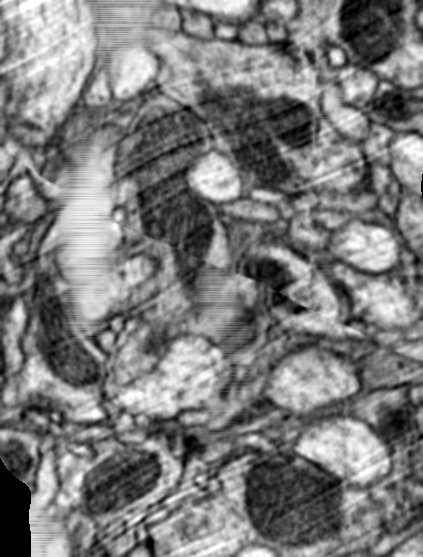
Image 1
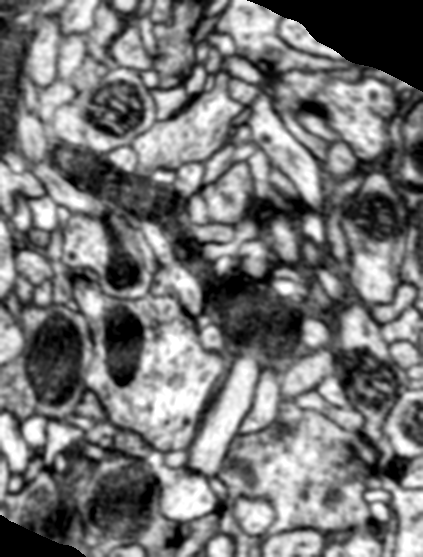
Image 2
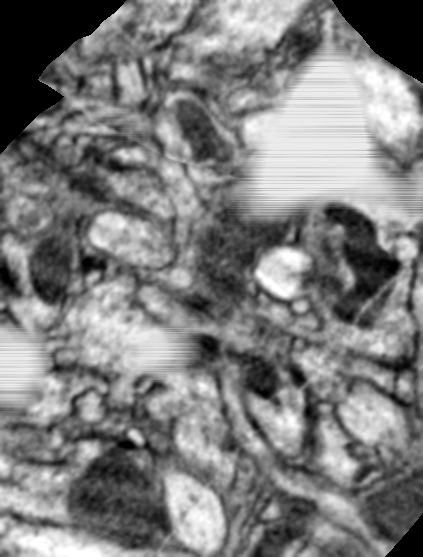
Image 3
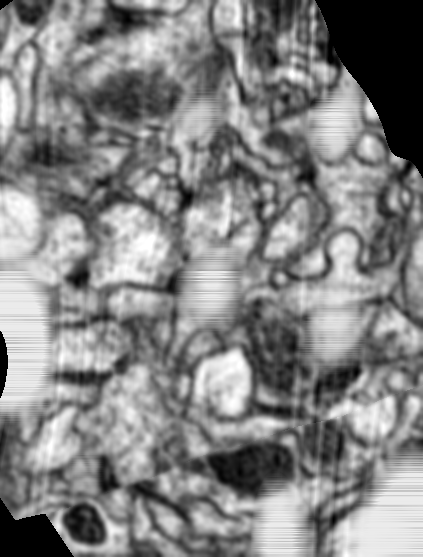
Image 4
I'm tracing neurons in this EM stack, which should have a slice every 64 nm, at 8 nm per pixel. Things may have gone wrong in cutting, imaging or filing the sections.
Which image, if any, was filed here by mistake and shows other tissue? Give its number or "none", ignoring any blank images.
2

